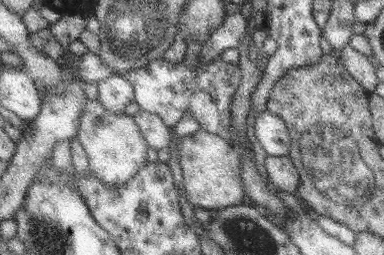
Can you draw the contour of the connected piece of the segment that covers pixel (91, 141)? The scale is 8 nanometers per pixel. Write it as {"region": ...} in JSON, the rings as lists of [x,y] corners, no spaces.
{"region":[[[97,100],[84,103],[81,128],[77,137],[87,153],[89,171],[97,175],[107,185],[123,185],[131,181],[145,167],[149,143],[135,121],[135,117],[125,113],[115,113],[105,109]]]}

